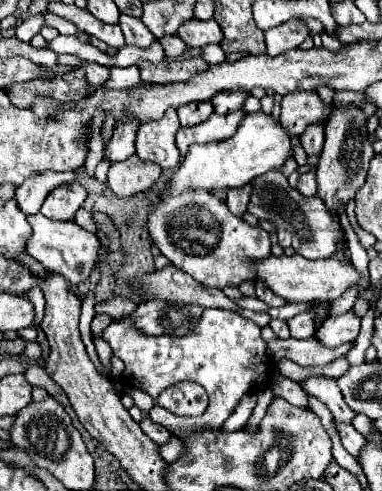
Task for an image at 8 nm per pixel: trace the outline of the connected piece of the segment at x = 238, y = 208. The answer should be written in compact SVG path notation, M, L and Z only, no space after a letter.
M245 185L241 189L229 189L227 201L225 201L229 211L237 217L243 217L247 211L247 205L249 205L249 195L251 195L251 185Z

